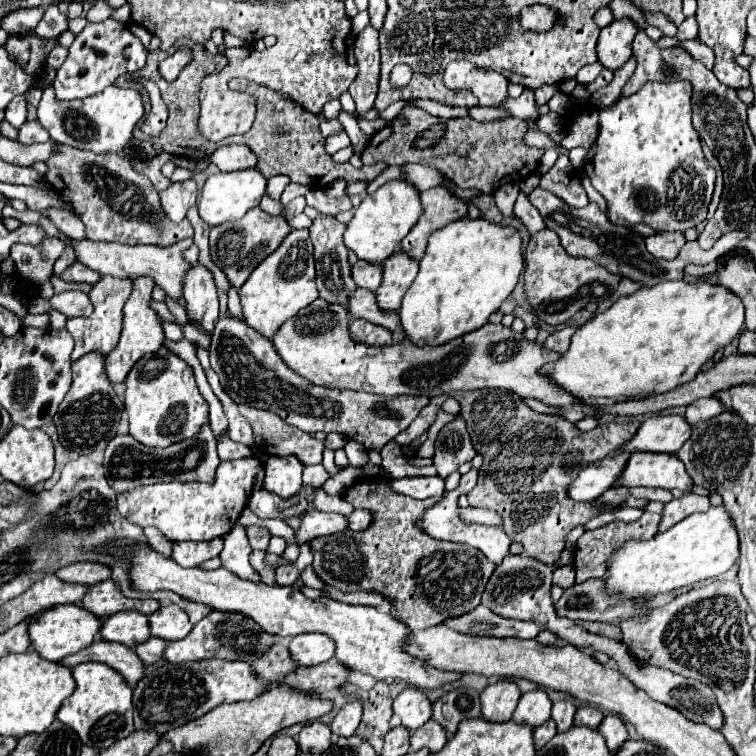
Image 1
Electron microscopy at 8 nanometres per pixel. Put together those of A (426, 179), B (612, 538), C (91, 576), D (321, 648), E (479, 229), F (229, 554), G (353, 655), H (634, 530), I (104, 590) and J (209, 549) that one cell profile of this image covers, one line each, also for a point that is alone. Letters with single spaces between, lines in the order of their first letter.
A
B H
C
D
E
F
G
I
J

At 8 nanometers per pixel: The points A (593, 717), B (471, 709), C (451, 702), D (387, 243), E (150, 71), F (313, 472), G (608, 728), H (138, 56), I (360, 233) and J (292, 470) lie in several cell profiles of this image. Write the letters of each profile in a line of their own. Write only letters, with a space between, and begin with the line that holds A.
A
B C
D I
E
F
G
H
J

